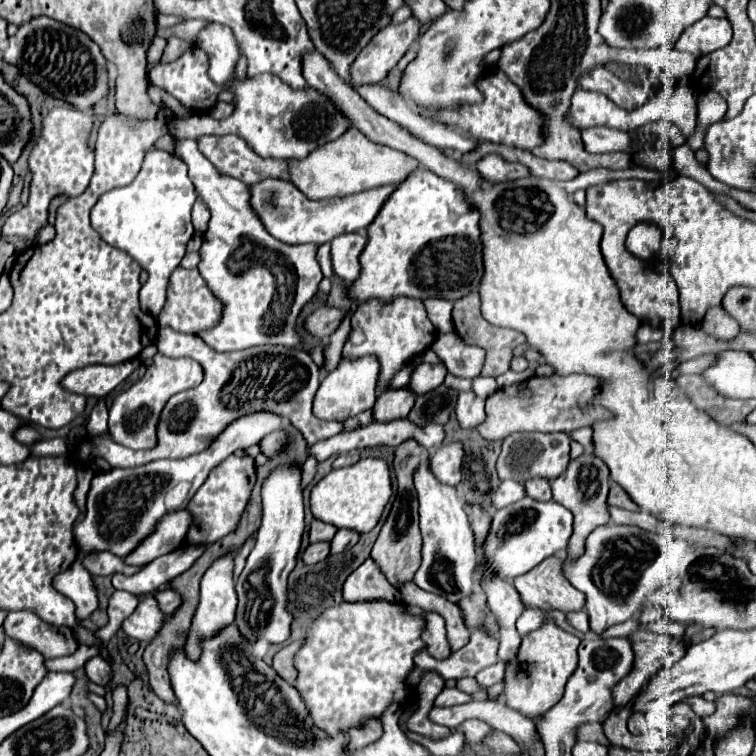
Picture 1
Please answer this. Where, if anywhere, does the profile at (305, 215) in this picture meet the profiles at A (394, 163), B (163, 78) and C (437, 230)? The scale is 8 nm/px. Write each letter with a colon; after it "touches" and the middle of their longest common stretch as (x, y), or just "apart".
A: touches (338, 196)
B: apart
C: touches (381, 206)

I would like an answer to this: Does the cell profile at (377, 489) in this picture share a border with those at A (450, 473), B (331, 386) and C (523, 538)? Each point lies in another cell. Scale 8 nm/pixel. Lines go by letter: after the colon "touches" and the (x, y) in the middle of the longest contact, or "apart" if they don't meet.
A: apart
B: apart
C: apart

